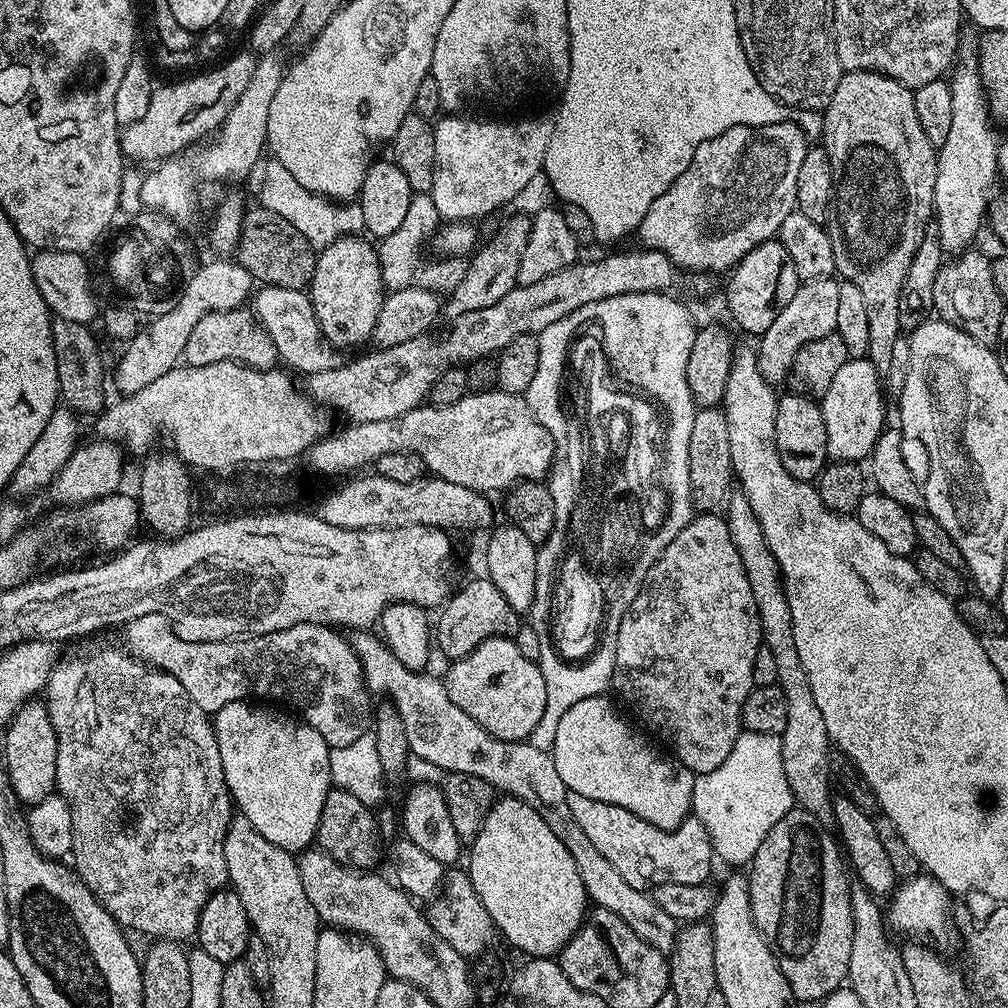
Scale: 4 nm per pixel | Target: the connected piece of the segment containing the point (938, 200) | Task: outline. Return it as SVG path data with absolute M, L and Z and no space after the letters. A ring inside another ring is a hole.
M972 55L962 60L955 65L950 76L954 118L946 142L938 146L936 153L932 203L934 235L940 241L941 249L948 254L959 254L973 247L972 239L979 234L980 224L982 228L986 220L990 206L988 191L996 176L996 132L992 129L994 120L988 107L988 93L984 91L977 57Z

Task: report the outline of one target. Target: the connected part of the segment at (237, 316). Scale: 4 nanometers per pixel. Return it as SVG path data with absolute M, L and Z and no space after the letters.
M220 311L206 313L194 326L186 341L183 363L187 366L210 366L214 362L234 360L248 368L271 368L277 363L276 348L264 329L247 311Z

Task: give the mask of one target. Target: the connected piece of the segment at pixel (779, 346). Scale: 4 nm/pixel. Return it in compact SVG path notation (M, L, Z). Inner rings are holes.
M823 276L817 280L806 280L800 285L800 289L790 298L787 306L782 306L778 318L770 325L764 335L759 337L760 348L755 349L758 370L762 378L773 386L780 386L788 379L788 373L792 369L794 358L802 346L814 342L818 338L826 338L836 331L838 322L838 290L841 281L832 276Z

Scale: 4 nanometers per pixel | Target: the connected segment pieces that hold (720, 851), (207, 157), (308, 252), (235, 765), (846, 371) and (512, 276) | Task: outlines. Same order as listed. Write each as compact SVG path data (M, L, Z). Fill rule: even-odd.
M741 731L734 750L718 770L696 776L692 795L692 812L706 826L717 861L747 865L754 858L762 838L794 807L790 782L782 770L780 737Z
M264 54L257 59L250 86L246 86L246 90L242 90L242 98L234 102L228 117L218 129L218 135L211 141L213 144L209 148L199 149L202 179L220 180L223 176L247 178L254 165L261 163L260 151L265 151L268 143L266 122L270 118L270 102L286 71L286 64L278 57L276 54Z
M253 206L245 211L234 256L249 271L253 281L273 288L307 289L312 283L317 255L317 249L306 242L306 238L302 238L302 234L298 234L298 230L294 230L286 218L274 214L274 210Z
M235 700L214 714L224 784L228 787L228 794L239 815L246 817L250 826L254 826L254 830L258 830L266 842L274 842L274 846L282 850L299 854L315 841L326 794L334 786L330 774L330 749L318 730L295 715L283 716L272 708L259 708L256 704L259 703Z
M849 358L834 374L830 390L819 401L822 422L826 422L826 446L832 460L864 462L869 459L886 427L882 376L867 358ZM880 388L881 392L880 393Z
M508 216L493 232L488 241L481 243L471 253L469 262L459 273L452 297L447 297L442 312L445 317L455 318L470 310L482 310L486 306L494 306L501 298L506 298L512 288L517 287L518 262L522 262L522 250L526 250L526 238L530 236L532 216ZM484 244L484 245L483 245ZM464 272L464 273L463 273ZM460 280L460 281L459 281Z

